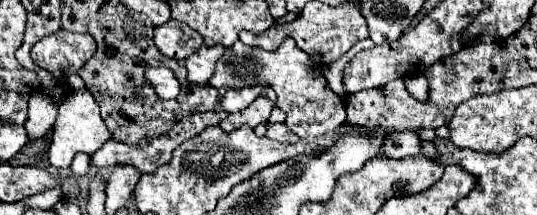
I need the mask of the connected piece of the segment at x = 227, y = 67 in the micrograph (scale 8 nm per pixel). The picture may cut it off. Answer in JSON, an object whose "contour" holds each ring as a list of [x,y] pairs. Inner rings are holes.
{"contour":[[[286,37],[276,51],[248,47],[238,41],[236,45],[226,49],[224,57],[220,57],[216,71],[208,83],[216,89],[242,89],[252,85],[272,87],[278,95],[276,105],[286,113],[288,129],[292,129],[300,139],[332,133],[346,121],[344,101],[328,87],[322,67],[314,65],[310,57],[296,47],[296,41],[292,37]]]}

